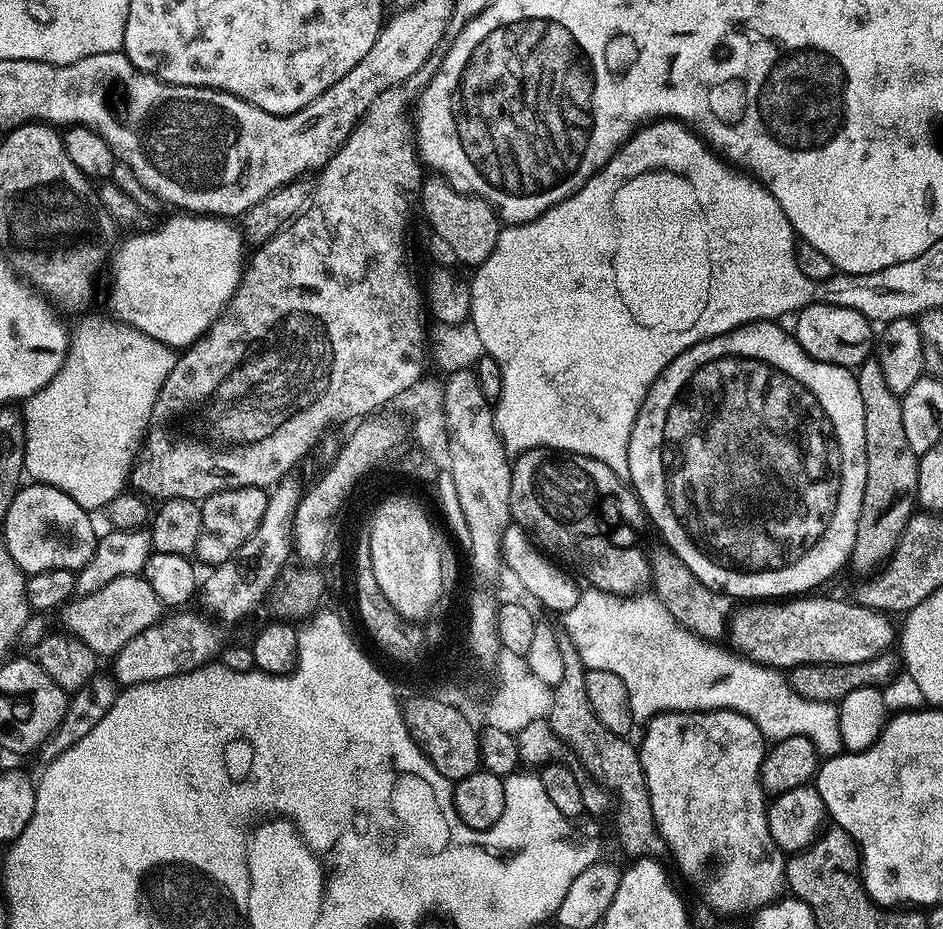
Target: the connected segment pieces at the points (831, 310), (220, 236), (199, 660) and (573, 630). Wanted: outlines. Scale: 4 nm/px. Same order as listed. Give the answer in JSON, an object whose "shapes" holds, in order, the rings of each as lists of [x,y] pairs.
{"shapes":[[[[812,304],[795,313],[796,340],[810,358],[849,370],[860,367],[874,352],[874,324],[858,310],[842,305]]],[[[207,214],[172,215],[176,216],[164,220],[155,231],[129,235],[129,240],[119,245],[112,264],[112,308],[123,323],[173,350],[184,350],[195,345],[231,302],[246,267],[246,243],[241,229],[227,219]]],[[[176,610],[165,615],[146,630],[142,630],[142,634],[134,634],[134,638],[130,638],[130,642],[126,642],[126,646],[122,646],[122,650],[117,652],[114,657],[114,663],[116,663],[114,679],[117,685],[127,686],[142,682],[158,682],[158,678],[170,678],[195,668],[201,668],[202,665],[215,661],[219,657],[222,651],[219,630],[207,620],[207,618],[209,619],[207,615],[204,617],[199,616],[196,612],[184,611],[188,610]]],[[[589,587],[581,591],[578,602],[574,602],[574,606],[562,614],[563,635],[574,642],[574,650],[578,650],[578,658],[582,658],[585,669],[610,670],[610,674],[618,674],[618,678],[622,678],[630,698],[633,721],[647,722],[660,712],[717,712],[725,708],[750,718],[765,741],[775,742],[801,736],[814,744],[821,757],[841,755],[844,743],[842,726],[838,726],[840,709],[836,704],[802,698],[802,694],[792,689],[789,677],[783,671],[756,664],[727,647],[719,648],[719,643],[696,636],[675,620],[657,595],[640,595],[620,595]]]]}

